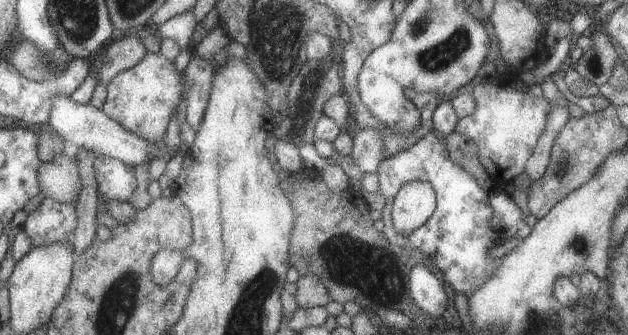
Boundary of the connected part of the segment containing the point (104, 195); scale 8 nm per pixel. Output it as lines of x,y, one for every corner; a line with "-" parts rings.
98,156
93,162
101,203
110,200
128,202
134,196
134,190
138,188
139,180
136,180
138,169
130,168
122,160

